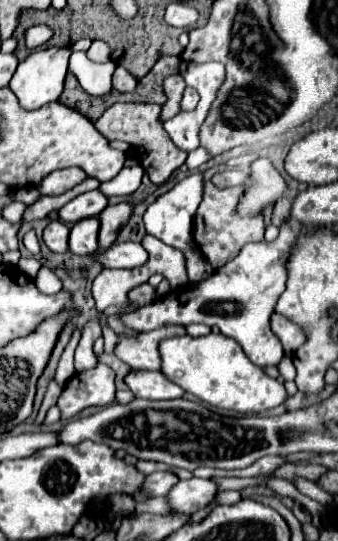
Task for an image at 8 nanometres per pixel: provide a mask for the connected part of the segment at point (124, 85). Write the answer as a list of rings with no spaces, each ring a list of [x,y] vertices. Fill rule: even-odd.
[[[122,66],[116,68],[112,77],[112,85],[115,90],[119,92],[131,92],[136,88],[137,84],[137,78],[134,78],[126,68],[122,68]]]

